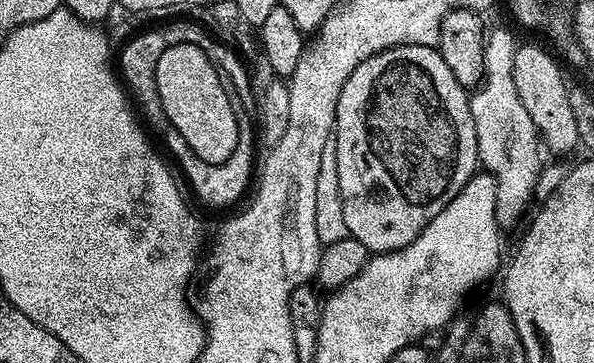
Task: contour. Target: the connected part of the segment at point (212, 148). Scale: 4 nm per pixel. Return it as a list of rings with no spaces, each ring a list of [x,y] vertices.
[[[183,43],[176,44],[176,46],[167,48],[167,52],[163,52],[163,56],[159,56],[159,64],[155,68],[155,84],[159,88],[159,100],[163,104],[163,112],[165,113],[166,123],[171,127],[177,129],[177,134],[182,138],[184,149],[195,152],[200,158],[225,158],[229,155],[229,114],[232,110],[221,110],[221,93],[226,90],[220,73],[212,66],[211,61],[207,60],[207,56],[203,54],[202,48],[195,44]]]

